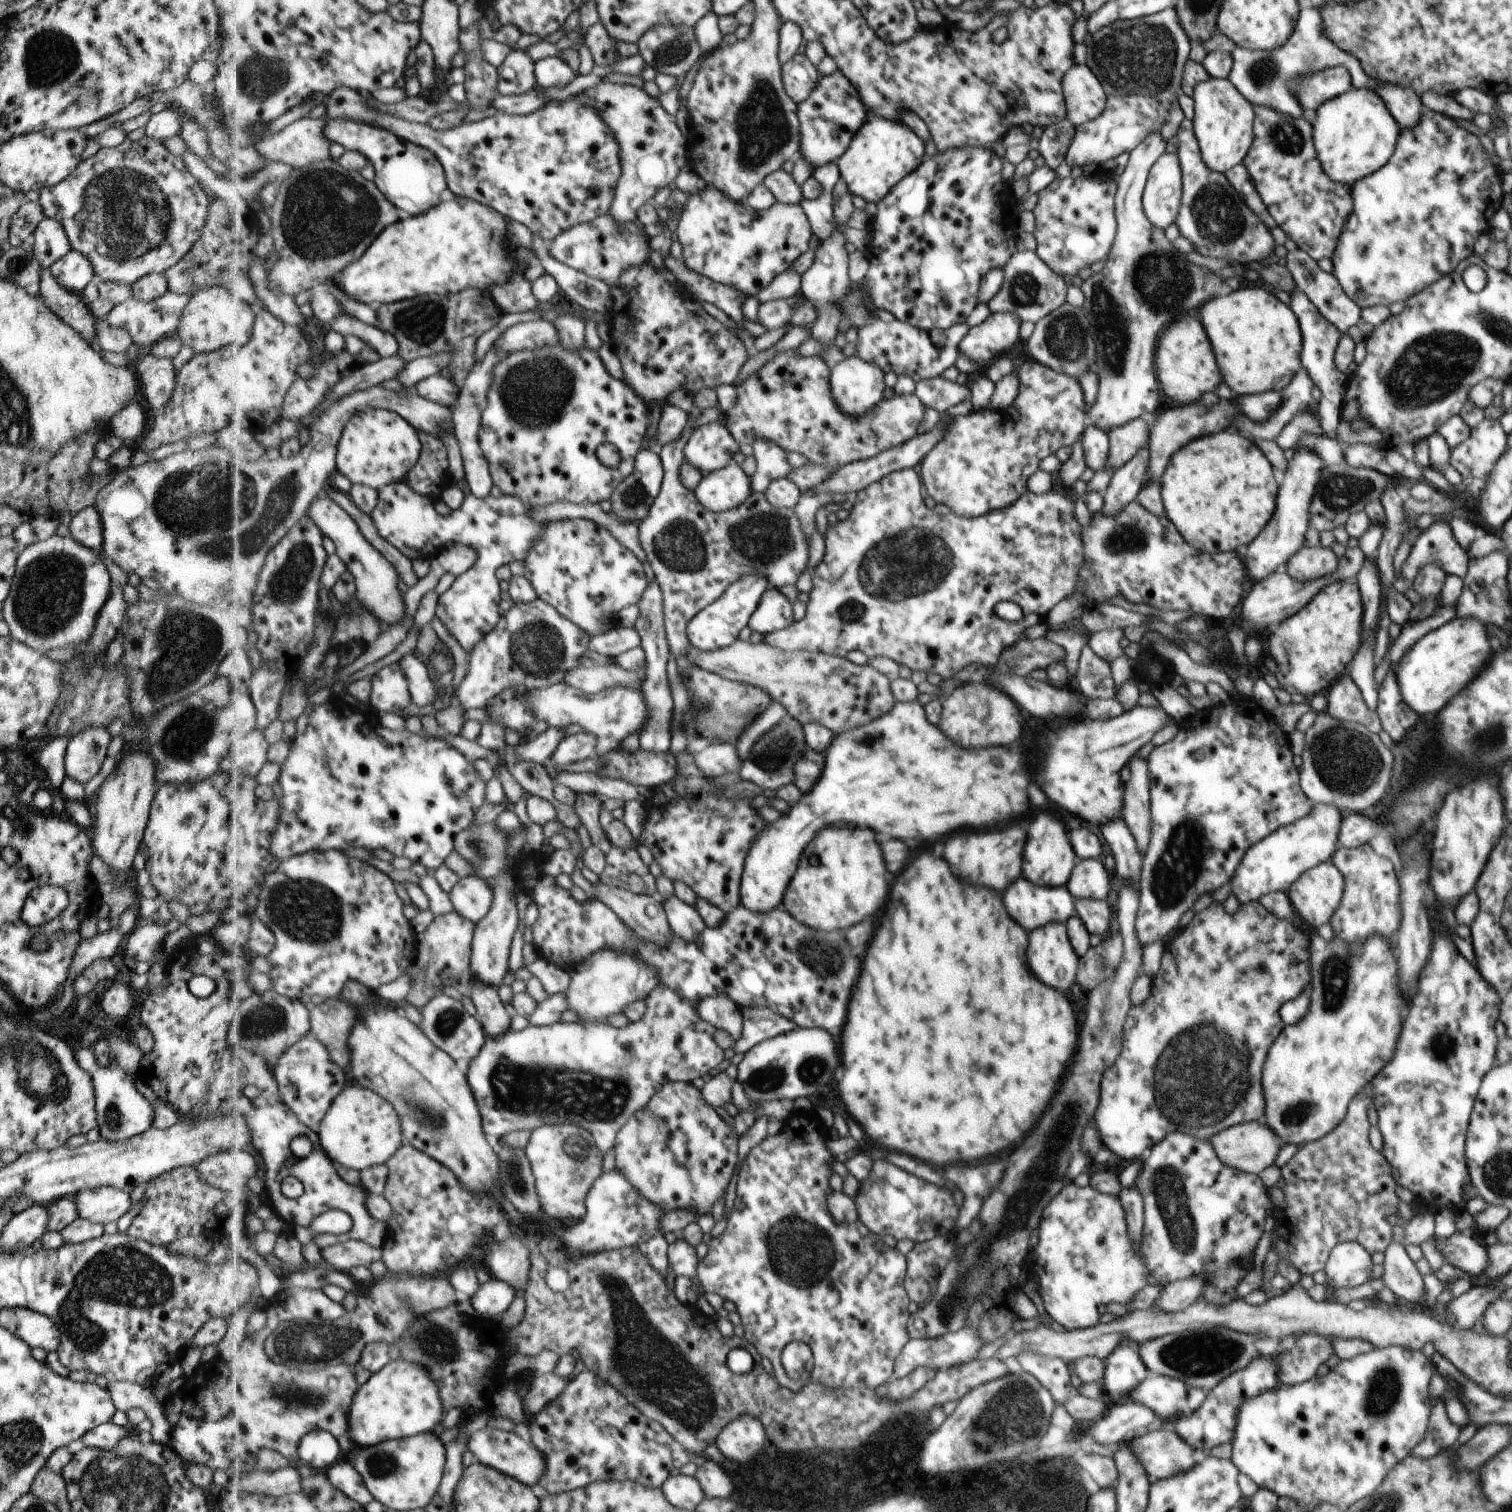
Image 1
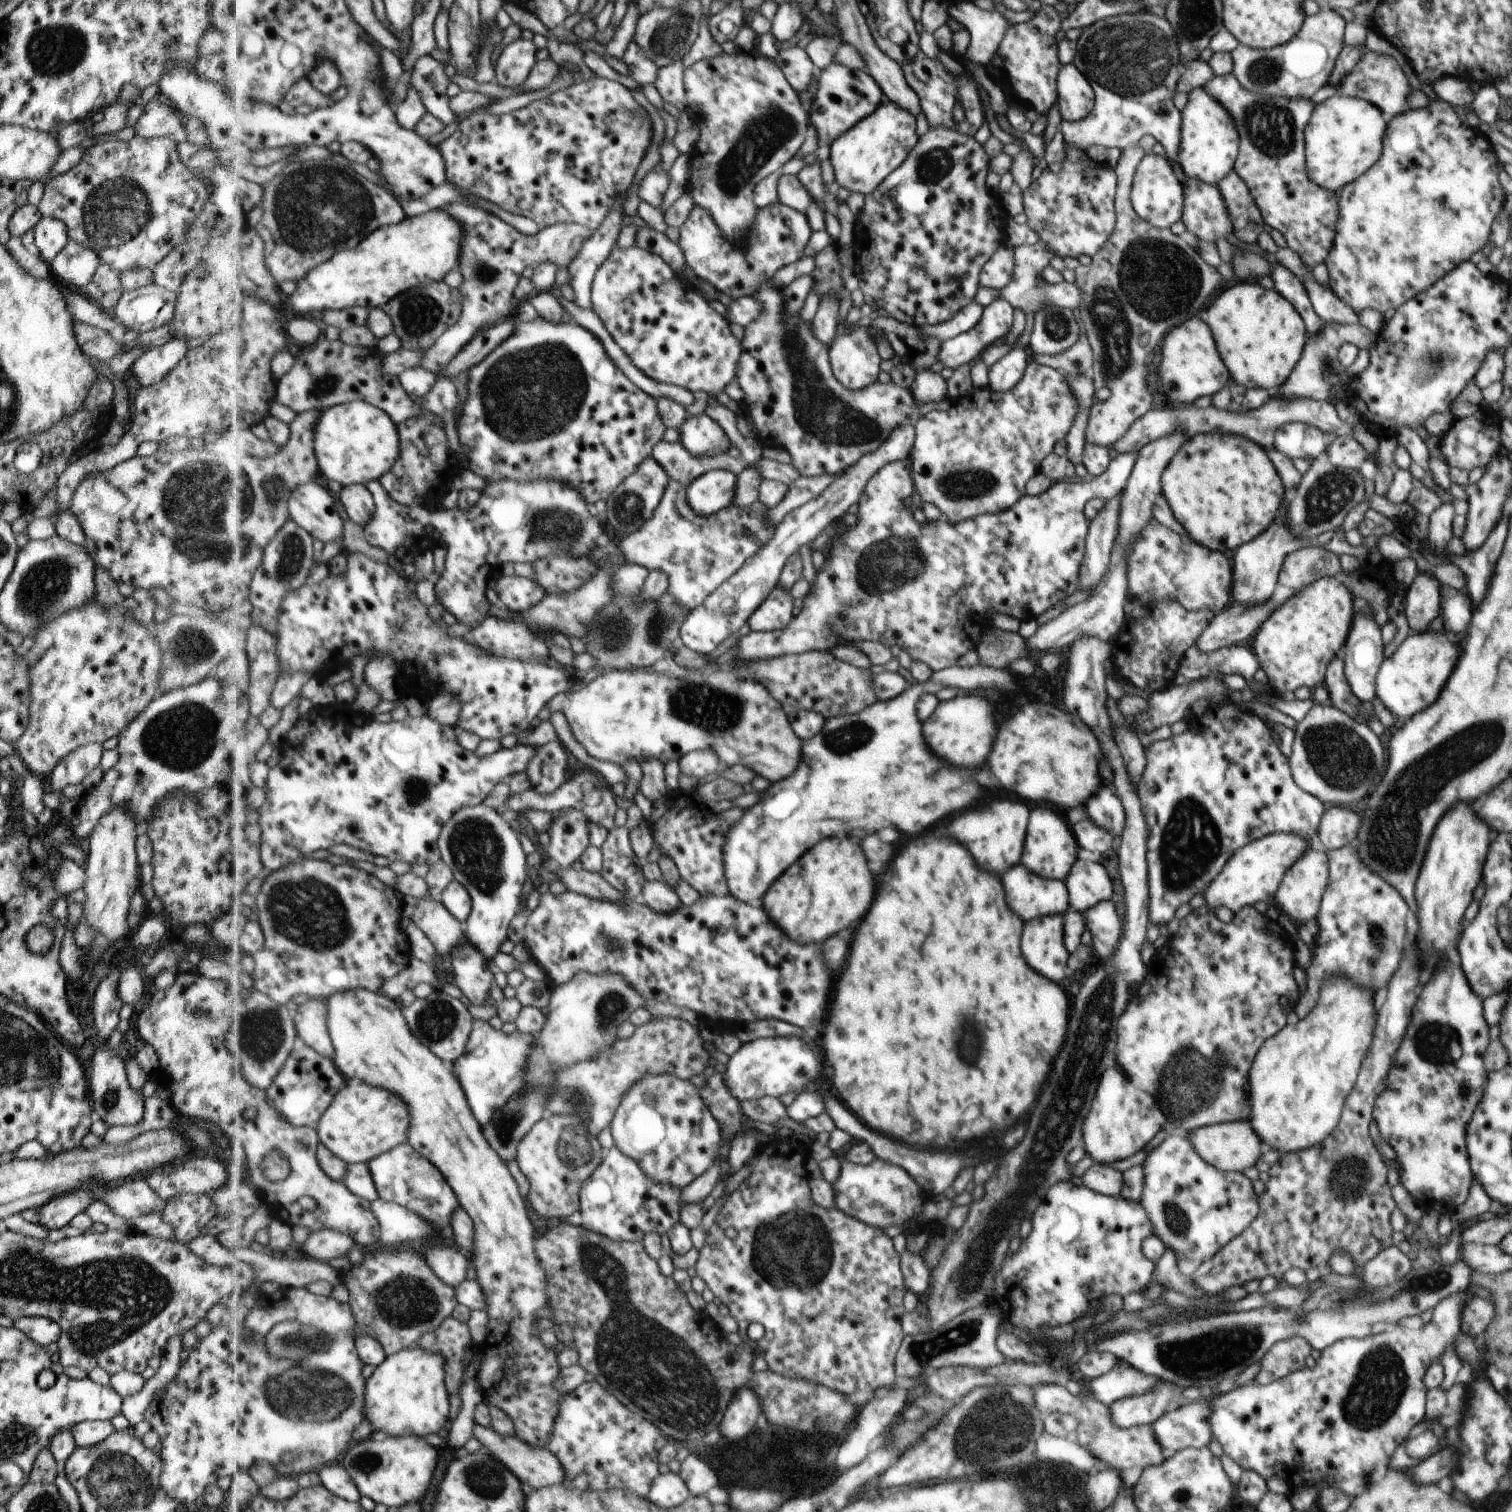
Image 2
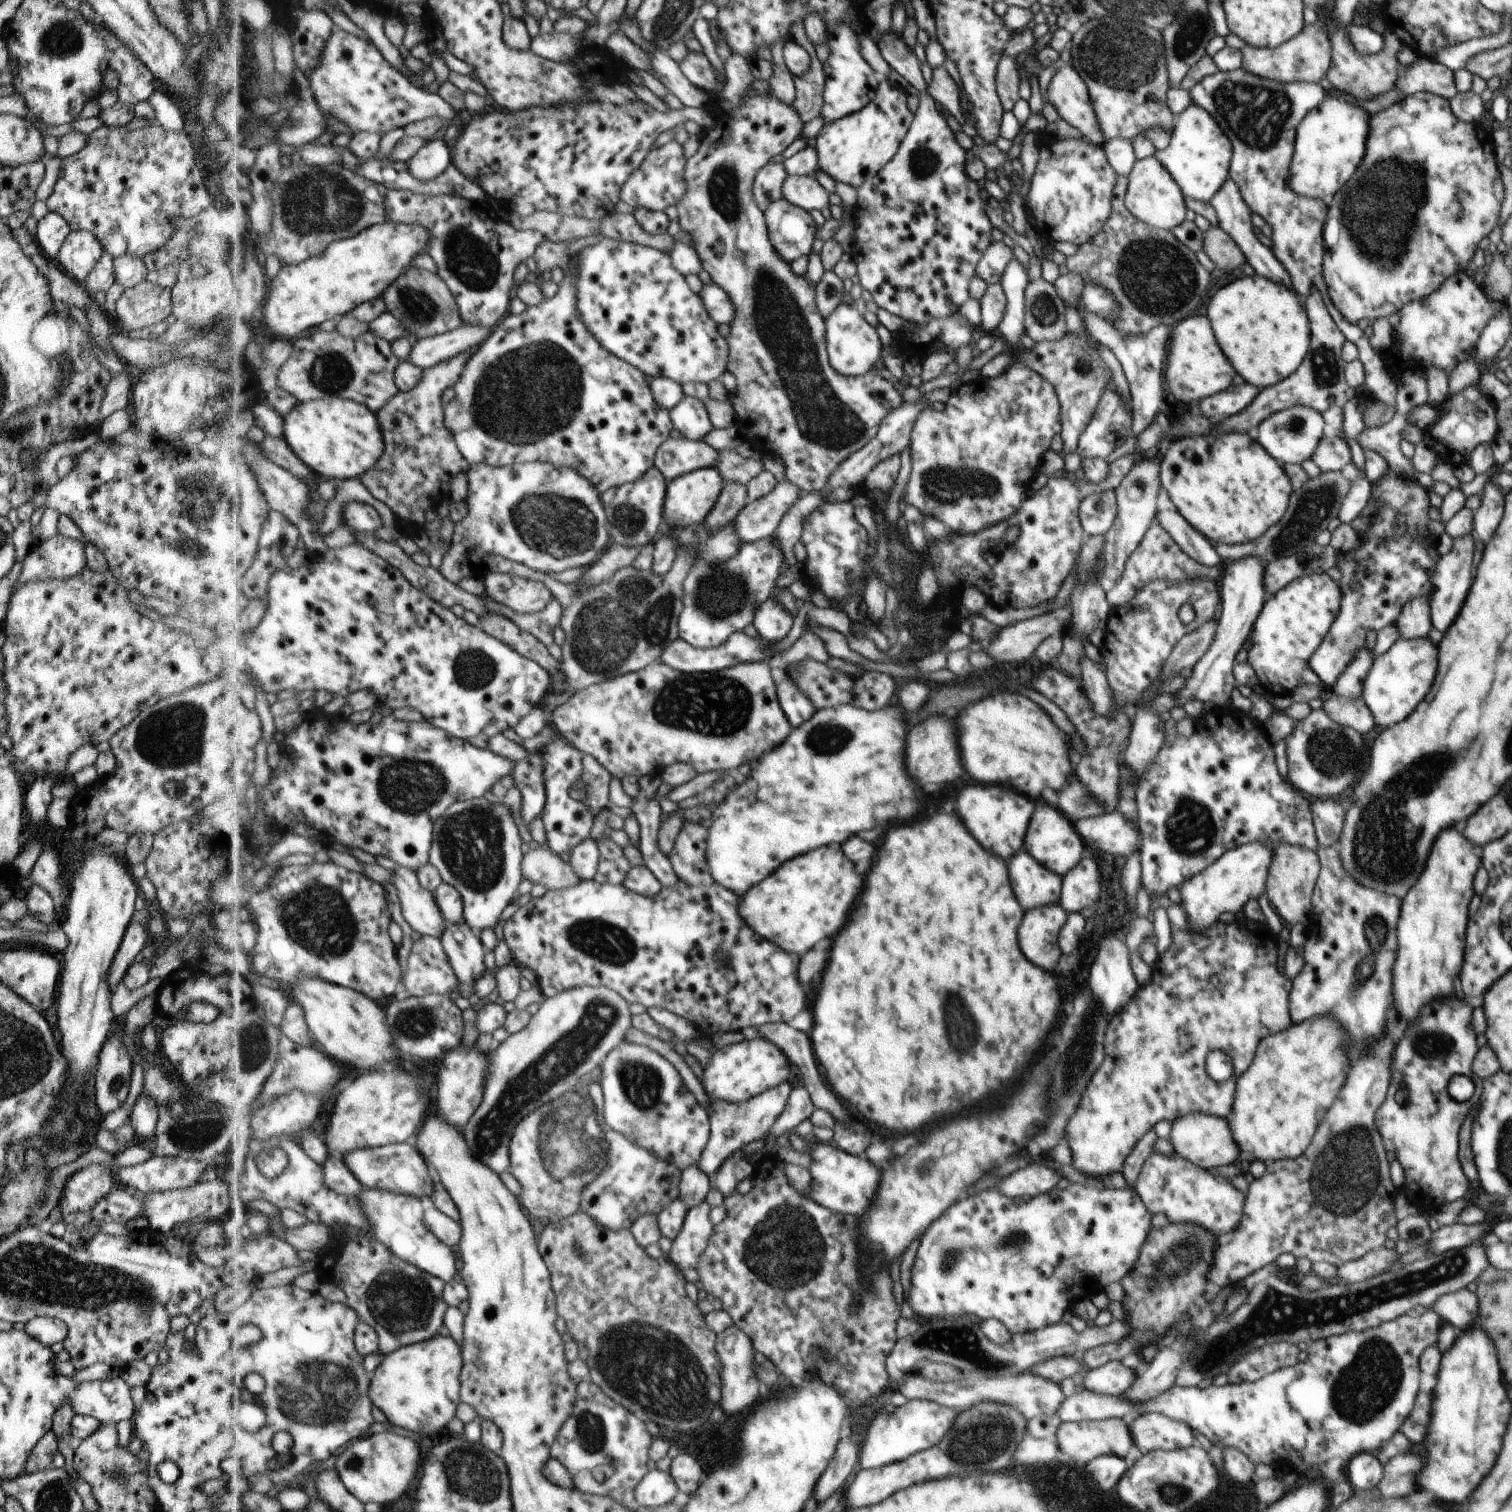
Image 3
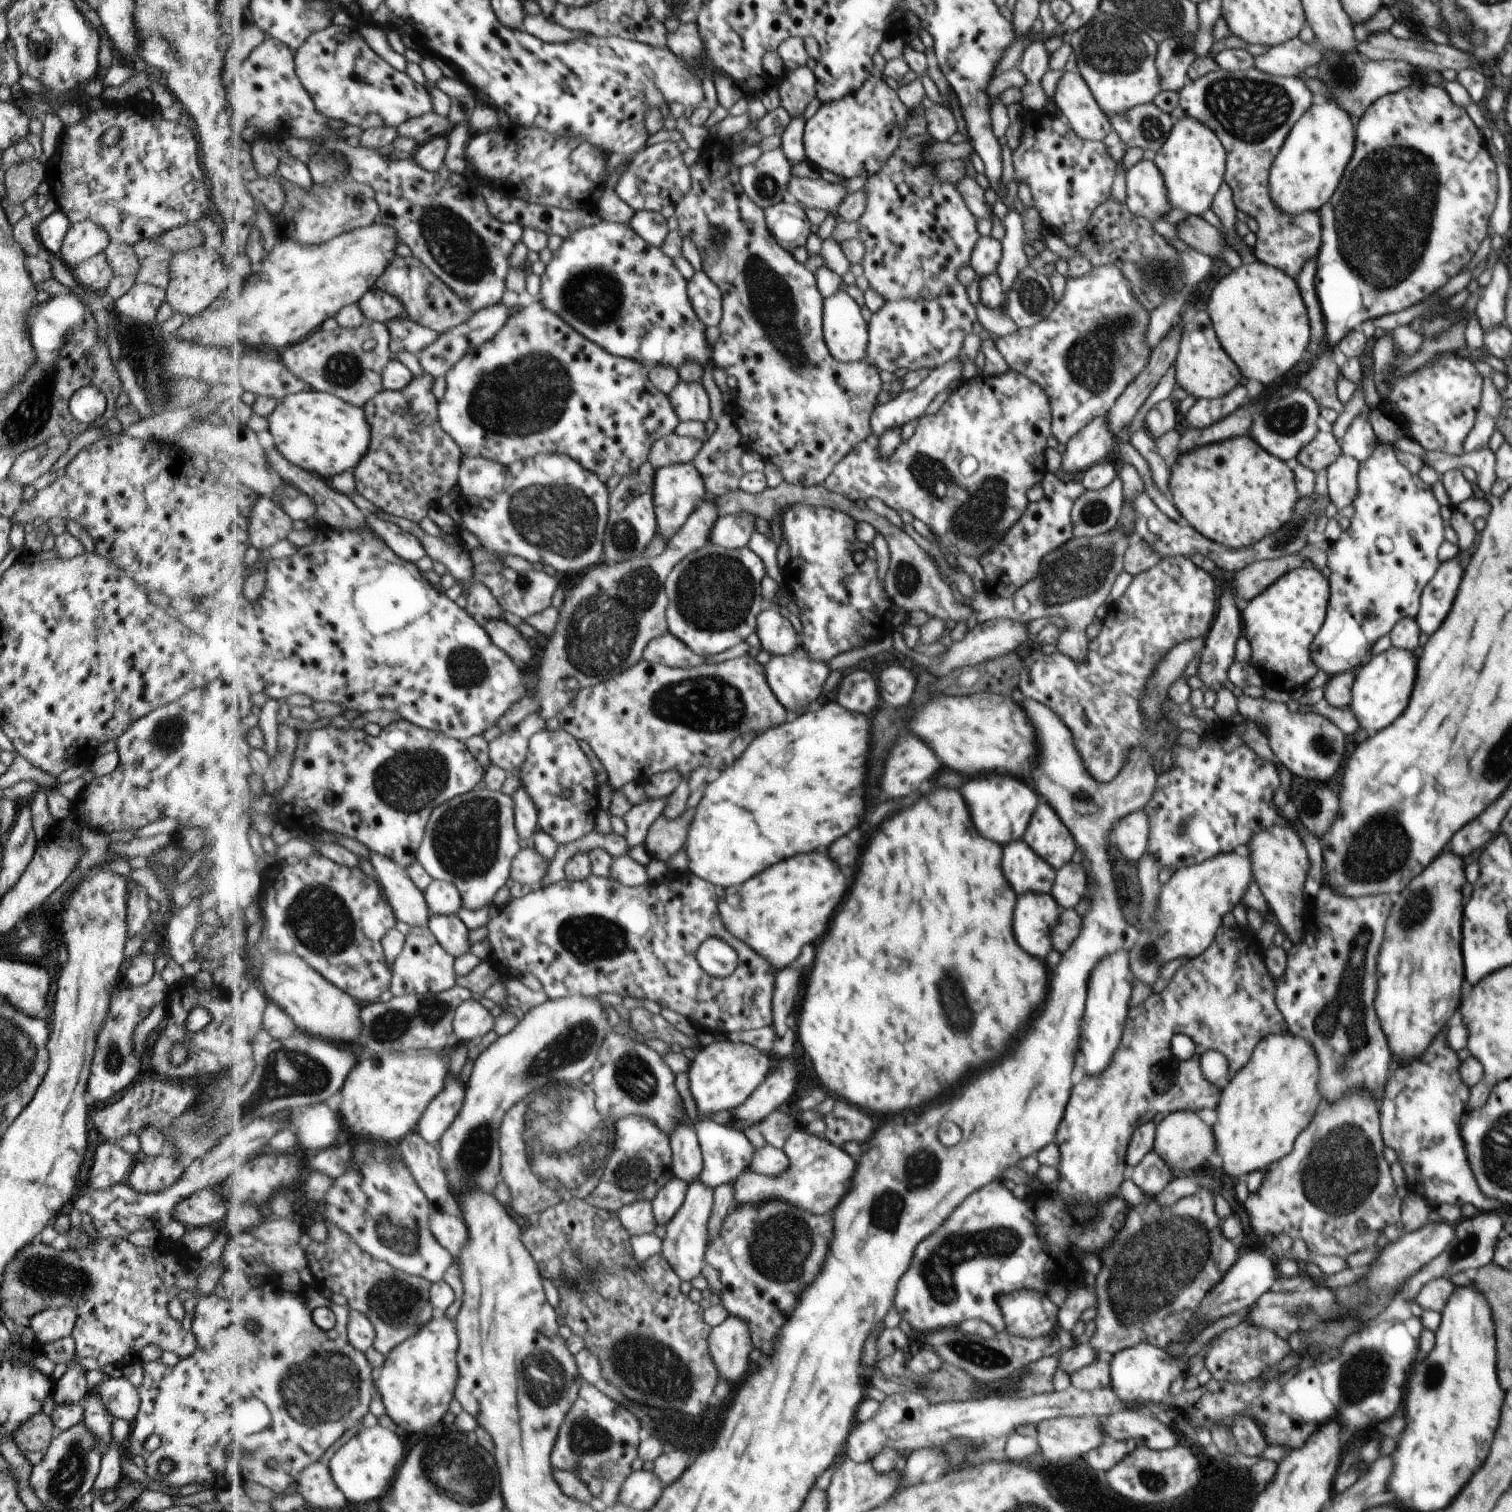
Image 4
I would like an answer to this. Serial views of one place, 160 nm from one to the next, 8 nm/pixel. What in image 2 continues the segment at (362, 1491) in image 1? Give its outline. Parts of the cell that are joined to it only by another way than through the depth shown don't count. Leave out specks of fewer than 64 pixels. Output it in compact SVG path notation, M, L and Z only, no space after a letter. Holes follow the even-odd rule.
M341 1463L323 1466L319 1470L319 1477L321 1482L333 1494L339 1495L348 1501L359 1502L361 1500L362 1494L357 1483Z

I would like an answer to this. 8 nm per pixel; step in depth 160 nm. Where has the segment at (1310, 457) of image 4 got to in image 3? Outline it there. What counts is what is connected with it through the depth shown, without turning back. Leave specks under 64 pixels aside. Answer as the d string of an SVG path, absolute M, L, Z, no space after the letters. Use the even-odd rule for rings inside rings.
M1341 436L1323 437L1310 459L1320 472L1340 471L1351 462L1349 447Z

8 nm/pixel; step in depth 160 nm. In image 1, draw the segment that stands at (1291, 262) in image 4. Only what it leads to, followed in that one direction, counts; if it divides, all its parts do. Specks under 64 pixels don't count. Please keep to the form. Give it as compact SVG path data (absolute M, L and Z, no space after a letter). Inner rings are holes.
M1252 104L1255 116L1252 124L1253 140L1242 162L1250 174L1255 190L1266 211L1281 228L1287 239L1306 252L1316 262L1333 254L1343 223L1352 209L1350 187L1329 179L1320 166L1312 141L1312 126L1303 117L1293 118L1274 110Z

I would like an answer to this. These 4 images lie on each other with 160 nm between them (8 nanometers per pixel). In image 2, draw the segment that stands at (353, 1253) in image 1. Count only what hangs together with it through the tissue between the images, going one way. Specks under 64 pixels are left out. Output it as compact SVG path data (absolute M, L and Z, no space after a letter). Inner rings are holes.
M324 1230L311 1233L303 1247L312 1259L320 1261L335 1260L353 1250L356 1240L349 1234L336 1230Z

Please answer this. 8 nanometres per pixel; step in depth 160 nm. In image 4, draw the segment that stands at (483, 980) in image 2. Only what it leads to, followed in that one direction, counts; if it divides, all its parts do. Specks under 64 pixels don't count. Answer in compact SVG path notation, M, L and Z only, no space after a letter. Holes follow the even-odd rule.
M431 915L428 926L456 959L469 954L471 932L457 915Z

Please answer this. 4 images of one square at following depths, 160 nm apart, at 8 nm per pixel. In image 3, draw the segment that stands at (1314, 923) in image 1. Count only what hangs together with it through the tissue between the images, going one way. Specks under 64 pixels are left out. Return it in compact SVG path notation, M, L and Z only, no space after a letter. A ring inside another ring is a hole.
M1286 842L1274 846L1265 897L1287 928L1299 922L1303 924L1307 920L1307 914L1312 910L1313 890L1320 870L1321 862L1316 851Z

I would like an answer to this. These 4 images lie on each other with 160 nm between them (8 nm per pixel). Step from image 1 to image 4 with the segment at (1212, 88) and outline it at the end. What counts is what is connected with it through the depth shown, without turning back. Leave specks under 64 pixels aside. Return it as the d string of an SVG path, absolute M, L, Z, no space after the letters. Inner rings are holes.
M1191 117L1173 121L1167 140L1152 160L1164 178L1170 208L1185 210L1193 216L1207 210L1224 182L1225 157L1222 142L1207 125Z

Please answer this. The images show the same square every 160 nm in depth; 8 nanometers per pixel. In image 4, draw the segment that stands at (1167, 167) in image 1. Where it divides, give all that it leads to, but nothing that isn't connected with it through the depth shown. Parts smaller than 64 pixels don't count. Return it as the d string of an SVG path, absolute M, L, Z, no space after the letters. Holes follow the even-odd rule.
M1141 159L1125 173L1124 202L1131 214L1151 223L1163 219L1170 209L1166 186L1160 170L1153 161Z

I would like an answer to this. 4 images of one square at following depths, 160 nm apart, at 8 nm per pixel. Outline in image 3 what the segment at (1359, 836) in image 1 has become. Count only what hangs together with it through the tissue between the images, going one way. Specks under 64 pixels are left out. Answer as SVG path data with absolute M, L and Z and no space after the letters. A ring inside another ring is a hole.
M1332 799L1315 800L1314 834L1317 836L1318 847L1331 847L1336 845L1342 832L1341 824L1343 808Z

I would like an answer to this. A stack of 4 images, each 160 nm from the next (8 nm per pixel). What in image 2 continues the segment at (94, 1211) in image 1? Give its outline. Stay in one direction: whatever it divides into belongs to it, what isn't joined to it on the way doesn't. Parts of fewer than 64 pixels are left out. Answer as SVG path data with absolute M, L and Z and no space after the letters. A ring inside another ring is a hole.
M143 1177L125 1180L115 1188L108 1187L102 1196L102 1203L124 1220L147 1214L151 1210L160 1216L164 1202L148 1187Z

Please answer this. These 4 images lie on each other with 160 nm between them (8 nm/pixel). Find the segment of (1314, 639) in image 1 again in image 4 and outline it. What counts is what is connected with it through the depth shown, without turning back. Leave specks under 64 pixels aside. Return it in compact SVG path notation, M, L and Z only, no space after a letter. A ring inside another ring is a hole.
M1305 565L1281 575L1256 597L1242 604L1241 616L1245 629L1243 636L1249 641L1251 650L1249 664L1256 668L1264 686L1276 687L1296 695L1309 682L1309 678L1317 674L1318 667L1309 656L1309 645L1323 624L1327 598L1327 580L1316 569Z

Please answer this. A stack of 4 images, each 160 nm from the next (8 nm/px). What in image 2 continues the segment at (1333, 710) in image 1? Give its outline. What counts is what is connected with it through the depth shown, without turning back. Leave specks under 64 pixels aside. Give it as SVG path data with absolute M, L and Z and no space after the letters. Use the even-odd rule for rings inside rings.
M1335 658L1328 663L1326 681L1323 686L1328 692L1330 703L1343 714L1350 715L1358 723L1366 722L1366 712L1362 702L1352 693L1344 674L1344 664L1341 658Z

